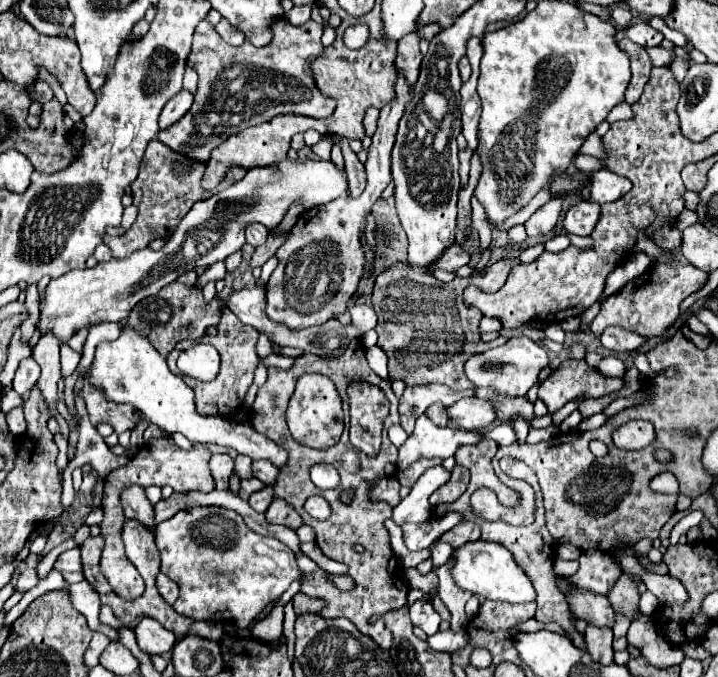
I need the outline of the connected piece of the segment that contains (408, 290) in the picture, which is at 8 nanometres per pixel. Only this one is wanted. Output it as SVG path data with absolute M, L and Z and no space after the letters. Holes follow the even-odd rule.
M517 258L499 260L493 266L489 266L483 276L473 272L469 278L455 278L449 284L439 282L431 272L425 272L423 268L407 264L397 264L395 268L379 274L373 288L373 308L379 316L379 324L375 330L379 334L377 346L385 350L389 360L389 376L393 380L401 378L409 386L439 382L457 390L475 388L467 380L463 364L473 354L485 352L489 346L481 340L479 334L479 322L483 314L481 310L467 308L463 304L463 290L469 284L475 284L483 292L497 292L501 284L505 284L509 270L517 262L519 262ZM437 350L449 350L449 352L437 352Z

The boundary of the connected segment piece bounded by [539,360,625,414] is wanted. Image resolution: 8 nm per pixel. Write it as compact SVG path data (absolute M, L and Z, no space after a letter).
M565 360L547 380L539 384L539 398L547 404L549 412L557 412L567 402L579 398L603 398L623 388L623 378L603 376L587 362Z

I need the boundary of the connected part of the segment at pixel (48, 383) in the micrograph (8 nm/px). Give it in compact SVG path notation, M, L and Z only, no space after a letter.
M47 332L39 338L37 346L33 348L33 358L41 366L41 378L39 378L39 388L45 394L47 404L51 406L52 416L57 420L61 434L68 436L69 426L66 420L57 411L57 382L61 378L61 368L59 368L59 346L61 340Z

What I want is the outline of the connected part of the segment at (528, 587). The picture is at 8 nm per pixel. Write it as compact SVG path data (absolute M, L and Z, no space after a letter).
M485 540L467 542L453 550L451 560L453 560L451 576L461 590L467 590L471 594L477 594L489 600L501 600L501 602L511 602L511 604L525 604L525 602L535 600L535 588L531 580L517 566L513 554L501 544L493 544Z

